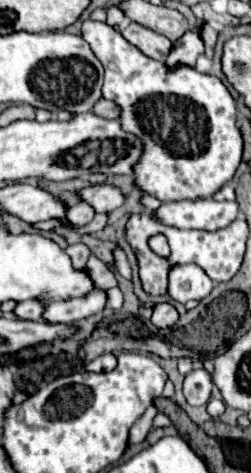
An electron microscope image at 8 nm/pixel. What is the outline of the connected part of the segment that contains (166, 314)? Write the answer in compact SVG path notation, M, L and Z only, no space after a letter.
M159 302L155 304L153 308L153 316L151 316L151 322L157 326L157 328L171 328L179 318L179 312L175 310L175 306L171 306L169 302Z

